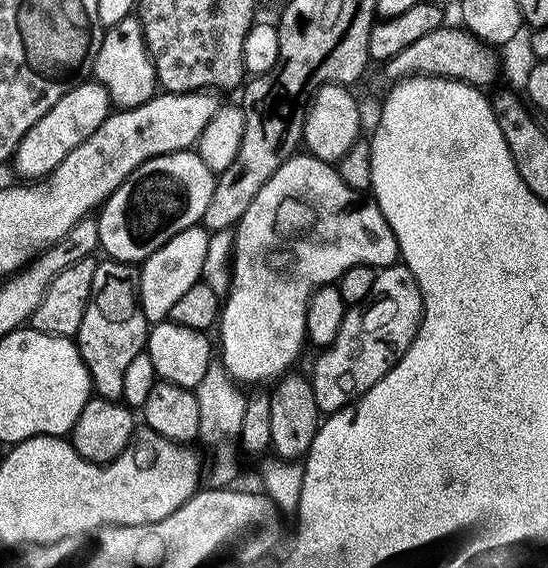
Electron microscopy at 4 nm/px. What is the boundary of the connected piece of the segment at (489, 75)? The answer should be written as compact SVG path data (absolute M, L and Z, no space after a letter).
M450 23L443 24L441 29L428 31L416 43L404 47L400 55L392 55L382 66L382 73L387 82L397 83L404 77L443 77L453 81L463 81L485 90L500 77L500 57L495 46L487 45L485 41L466 32L465 28L453 29Z

